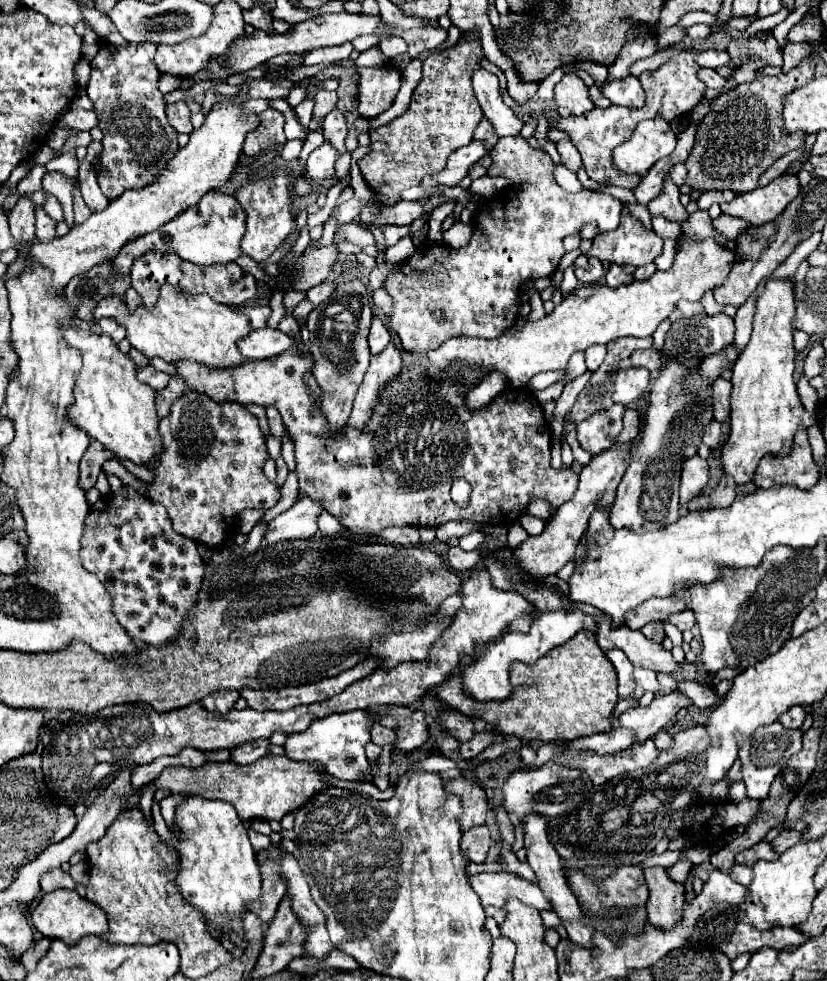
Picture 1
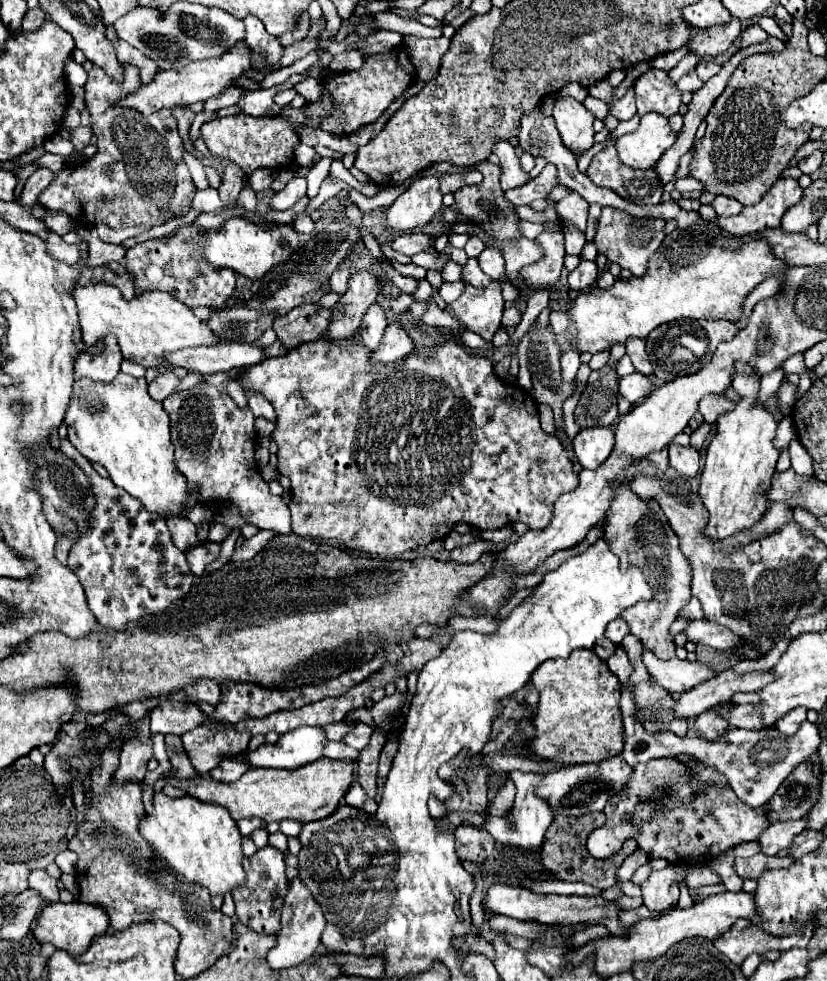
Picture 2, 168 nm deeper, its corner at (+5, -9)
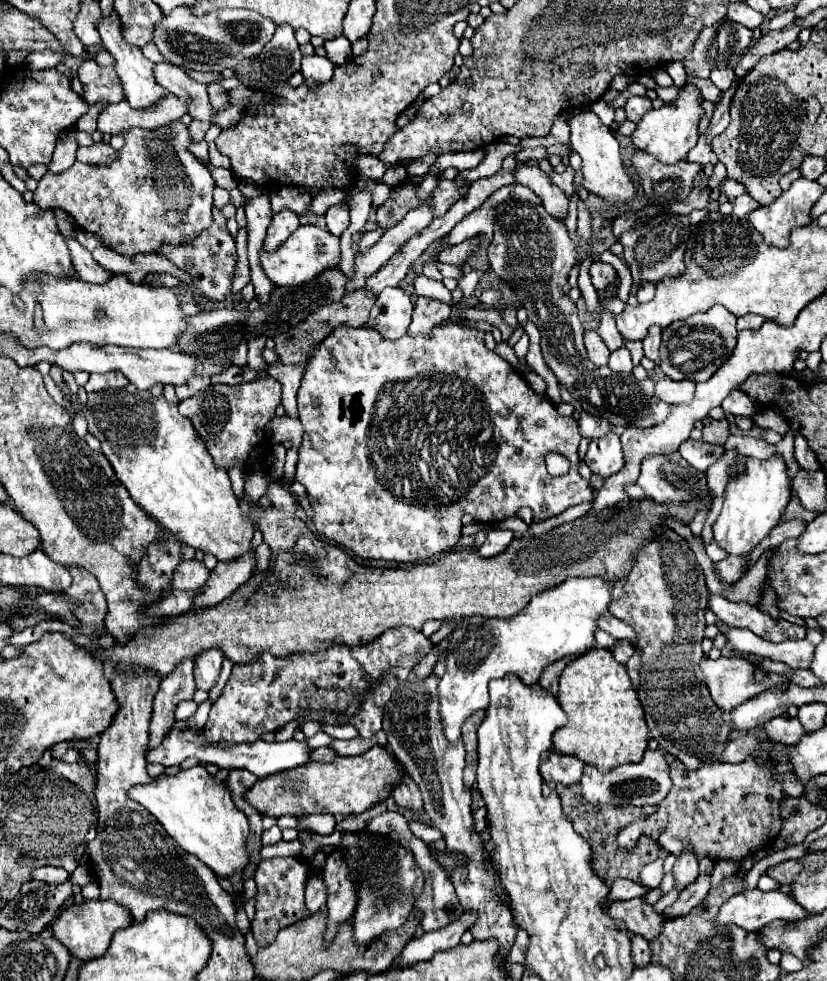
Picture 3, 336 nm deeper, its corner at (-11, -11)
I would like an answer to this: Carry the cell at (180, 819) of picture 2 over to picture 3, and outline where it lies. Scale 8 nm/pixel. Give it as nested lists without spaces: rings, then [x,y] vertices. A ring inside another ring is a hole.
[[[202,765],[182,769],[174,777],[160,775],[148,785],[134,785],[128,797],[144,805],[184,851],[196,855],[218,877],[230,879],[248,867],[248,817],[236,809],[226,785],[216,783]]]

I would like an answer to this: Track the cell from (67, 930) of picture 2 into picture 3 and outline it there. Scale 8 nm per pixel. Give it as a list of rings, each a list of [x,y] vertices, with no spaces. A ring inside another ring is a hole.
[[[84,901],[80,905],[68,905],[66,909],[62,909],[56,917],[56,921],[52,923],[54,929],[54,937],[78,959],[82,961],[90,961],[94,957],[102,957],[110,945],[110,939],[114,935],[114,931],[124,929],[132,923],[130,913],[120,907],[114,901]]]

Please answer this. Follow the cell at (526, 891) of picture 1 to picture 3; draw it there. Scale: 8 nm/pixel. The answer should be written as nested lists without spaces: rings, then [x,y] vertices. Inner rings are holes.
[[[630,899],[630,901],[612,901],[608,905],[608,913],[614,919],[622,919],[630,933],[642,935],[644,939],[652,941],[660,935],[664,917],[660,917],[652,905],[644,903],[642,899]]]

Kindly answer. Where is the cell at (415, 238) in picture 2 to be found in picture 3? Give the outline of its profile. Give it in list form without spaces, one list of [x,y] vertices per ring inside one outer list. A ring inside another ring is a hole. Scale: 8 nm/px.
[[[468,239],[468,241],[464,241],[464,243],[460,243],[460,245],[444,247],[442,251],[438,251],[436,259],[438,259],[440,263],[460,265],[462,261],[466,261],[466,259],[468,259],[468,255],[476,249],[476,245],[478,245],[478,241],[476,241],[476,239]]]

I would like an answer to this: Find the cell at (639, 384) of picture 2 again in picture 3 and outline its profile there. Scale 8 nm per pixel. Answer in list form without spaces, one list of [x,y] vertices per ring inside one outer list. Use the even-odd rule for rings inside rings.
[[[660,379],[654,385],[654,395],[662,399],[668,405],[676,403],[688,403],[694,395],[694,381],[672,381],[672,379]]]

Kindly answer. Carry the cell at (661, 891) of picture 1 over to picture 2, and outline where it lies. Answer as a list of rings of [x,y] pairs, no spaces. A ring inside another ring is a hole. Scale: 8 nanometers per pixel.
[[[674,865],[662,871],[652,871],[650,877],[640,885],[644,905],[652,911],[664,911],[678,903],[678,879]]]

